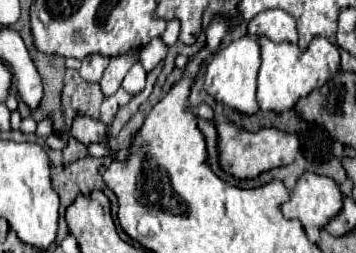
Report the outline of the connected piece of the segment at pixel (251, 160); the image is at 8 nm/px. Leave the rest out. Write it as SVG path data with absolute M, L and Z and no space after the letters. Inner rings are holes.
M215 123L217 129L217 151L219 151L219 167L235 177L235 179L257 179L263 171L289 165L295 161L299 151L299 139L295 135L287 135L279 129L259 129L257 133L249 133L245 129L235 127L233 123Z

